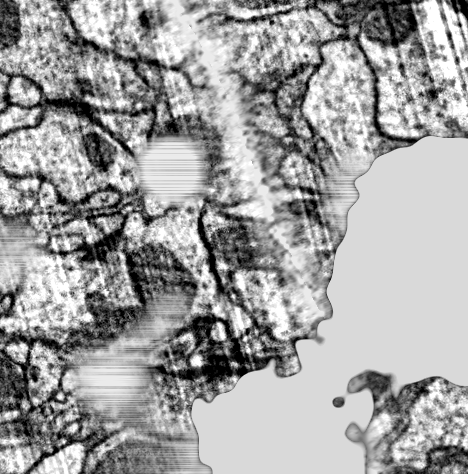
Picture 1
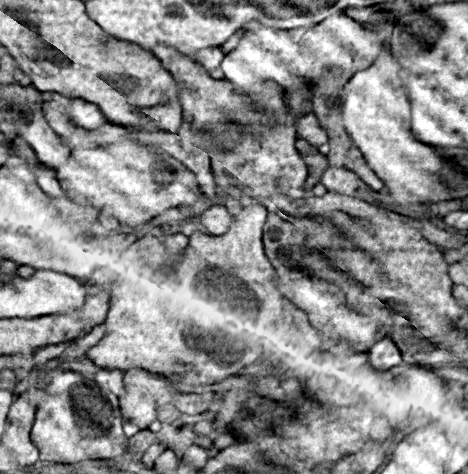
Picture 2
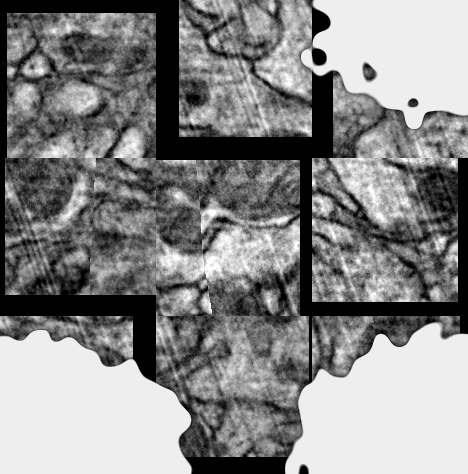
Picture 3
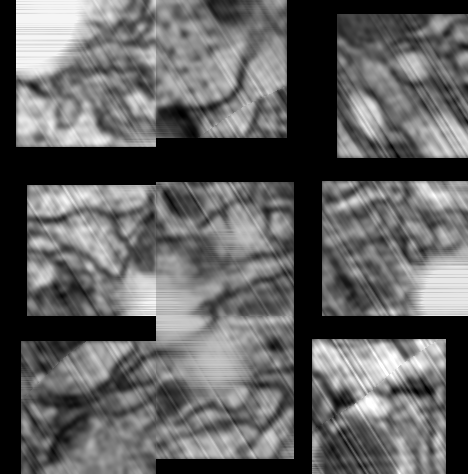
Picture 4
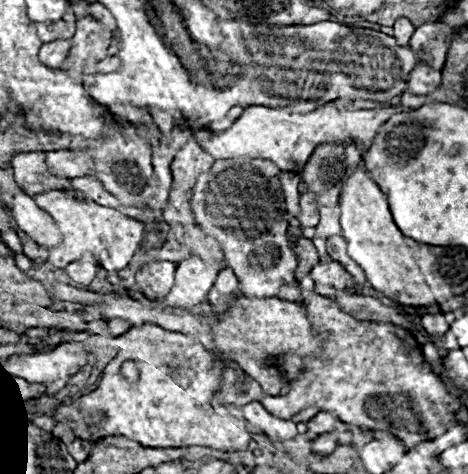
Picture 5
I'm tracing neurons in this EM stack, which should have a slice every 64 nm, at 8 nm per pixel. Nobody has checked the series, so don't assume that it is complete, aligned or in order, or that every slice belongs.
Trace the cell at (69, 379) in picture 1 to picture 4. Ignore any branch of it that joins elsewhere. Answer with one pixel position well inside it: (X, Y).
(66, 259)

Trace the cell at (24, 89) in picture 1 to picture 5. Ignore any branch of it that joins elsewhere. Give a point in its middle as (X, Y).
(75, 164)

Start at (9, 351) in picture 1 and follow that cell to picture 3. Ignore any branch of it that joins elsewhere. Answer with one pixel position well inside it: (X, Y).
(213, 413)

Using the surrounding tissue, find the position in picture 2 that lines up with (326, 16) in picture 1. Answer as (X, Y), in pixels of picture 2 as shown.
(358, 24)

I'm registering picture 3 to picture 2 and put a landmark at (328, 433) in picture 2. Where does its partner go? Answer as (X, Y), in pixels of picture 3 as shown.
(113, 262)

